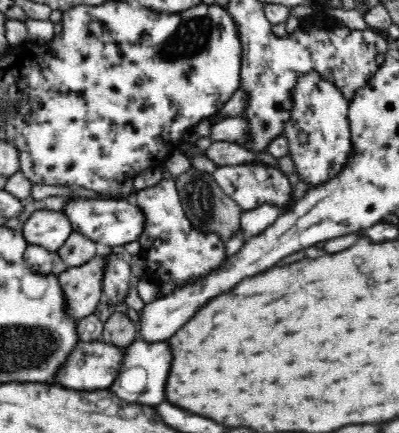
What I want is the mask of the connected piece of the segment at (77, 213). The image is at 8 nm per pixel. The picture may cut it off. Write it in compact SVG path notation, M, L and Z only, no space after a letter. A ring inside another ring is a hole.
M82 199L71 200L65 208L61 208L71 226L73 232L83 234L93 240L101 249L115 249L125 243L137 241L139 235L143 234L145 216L132 200L116 199Z

